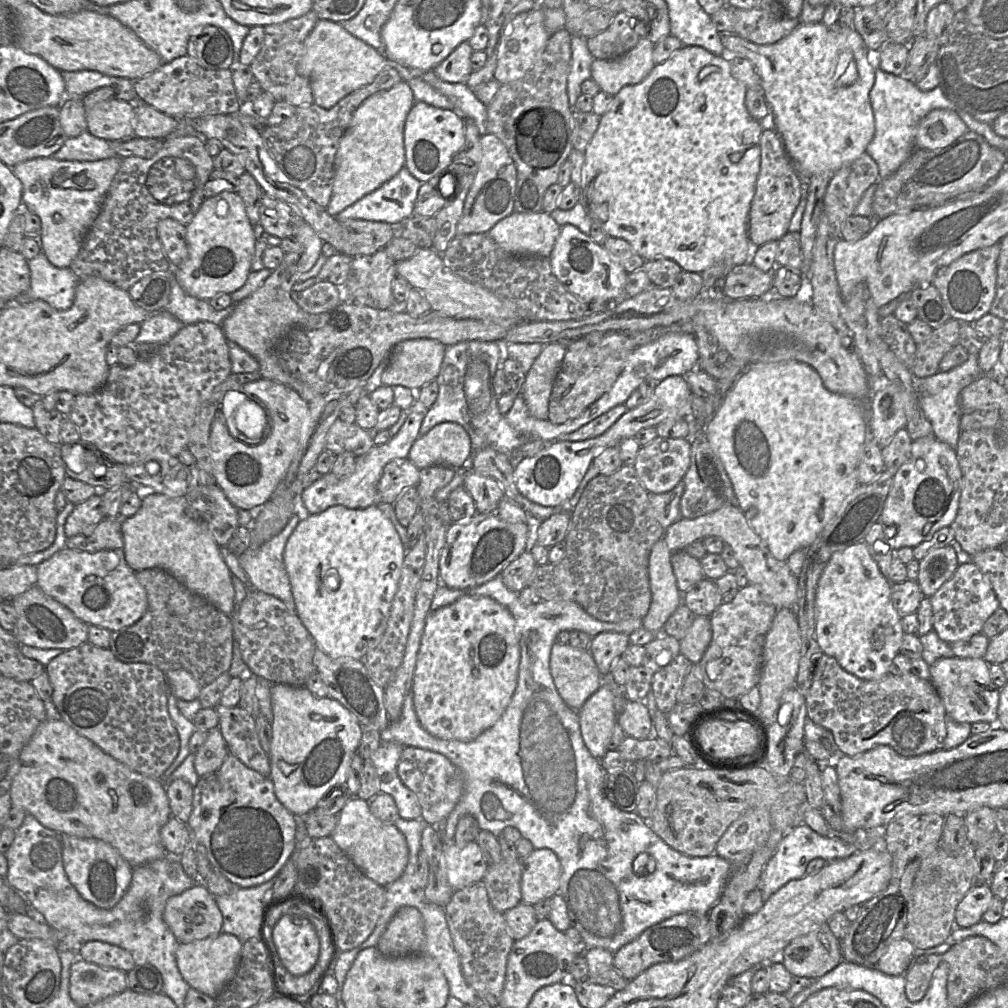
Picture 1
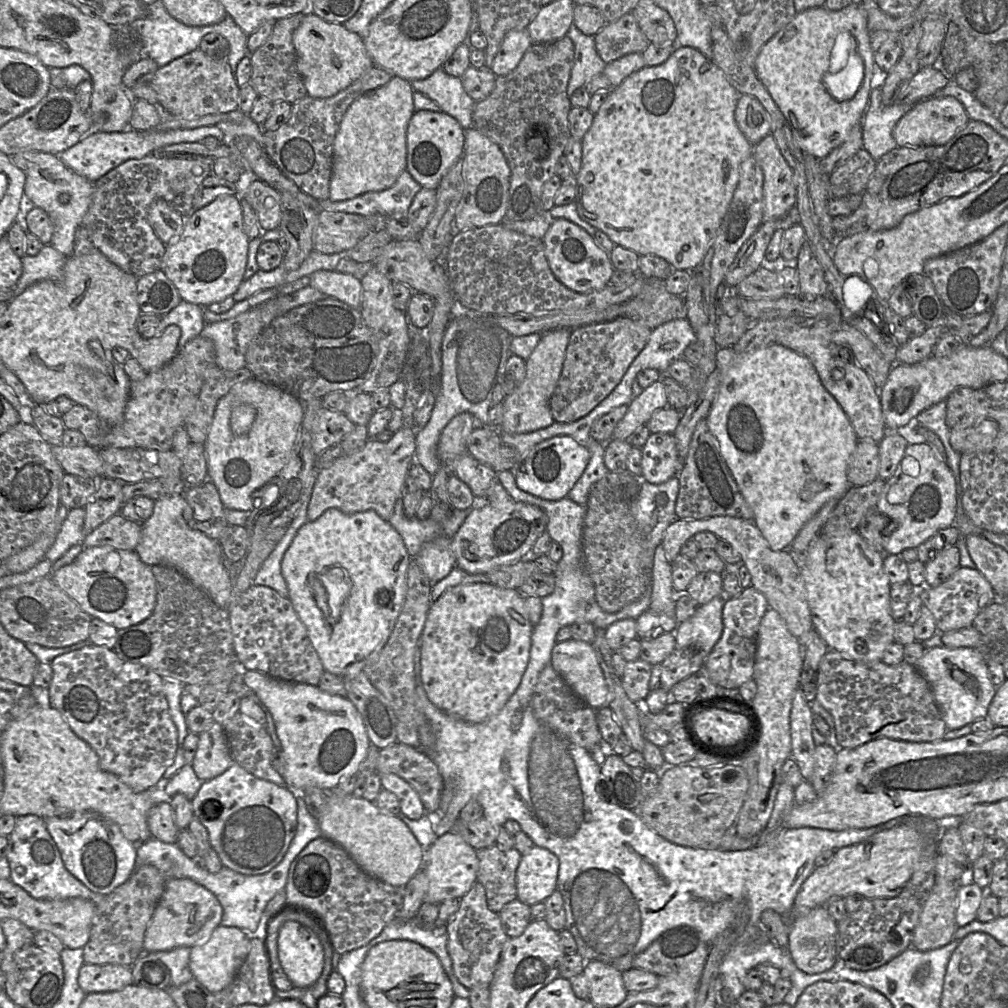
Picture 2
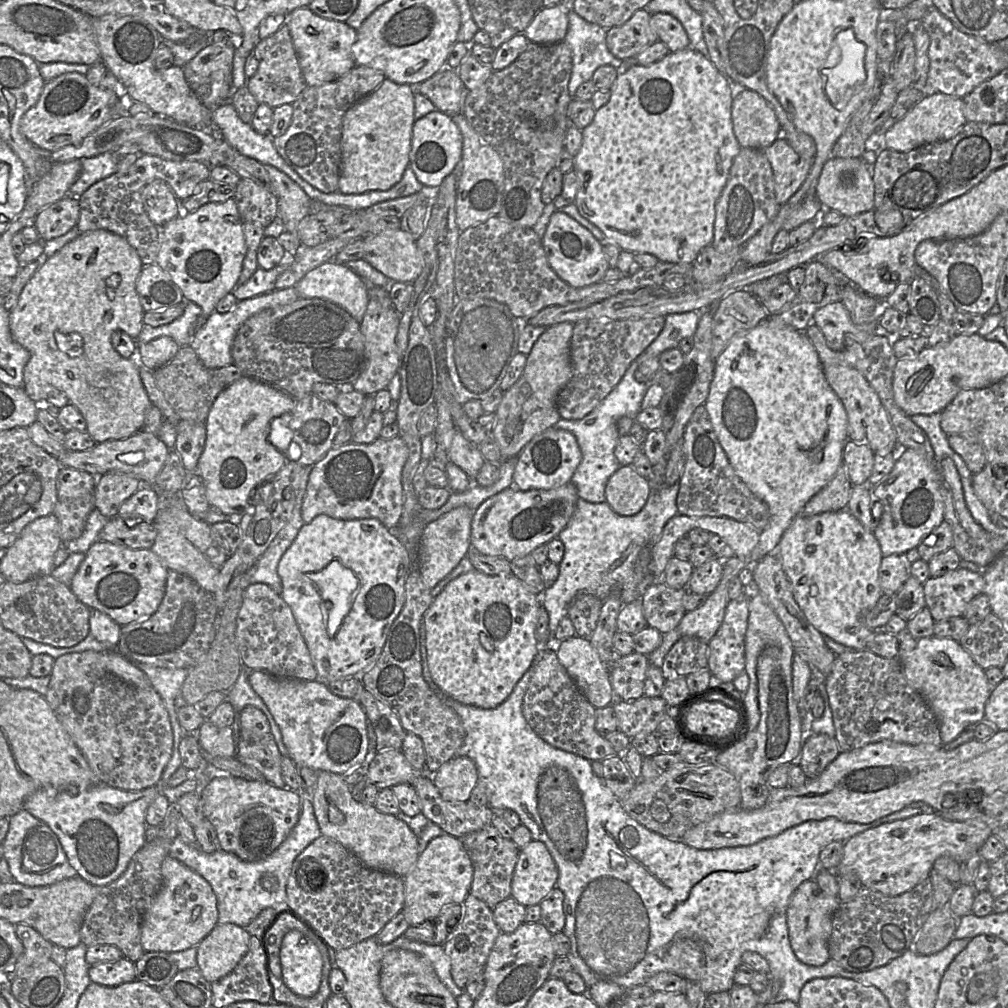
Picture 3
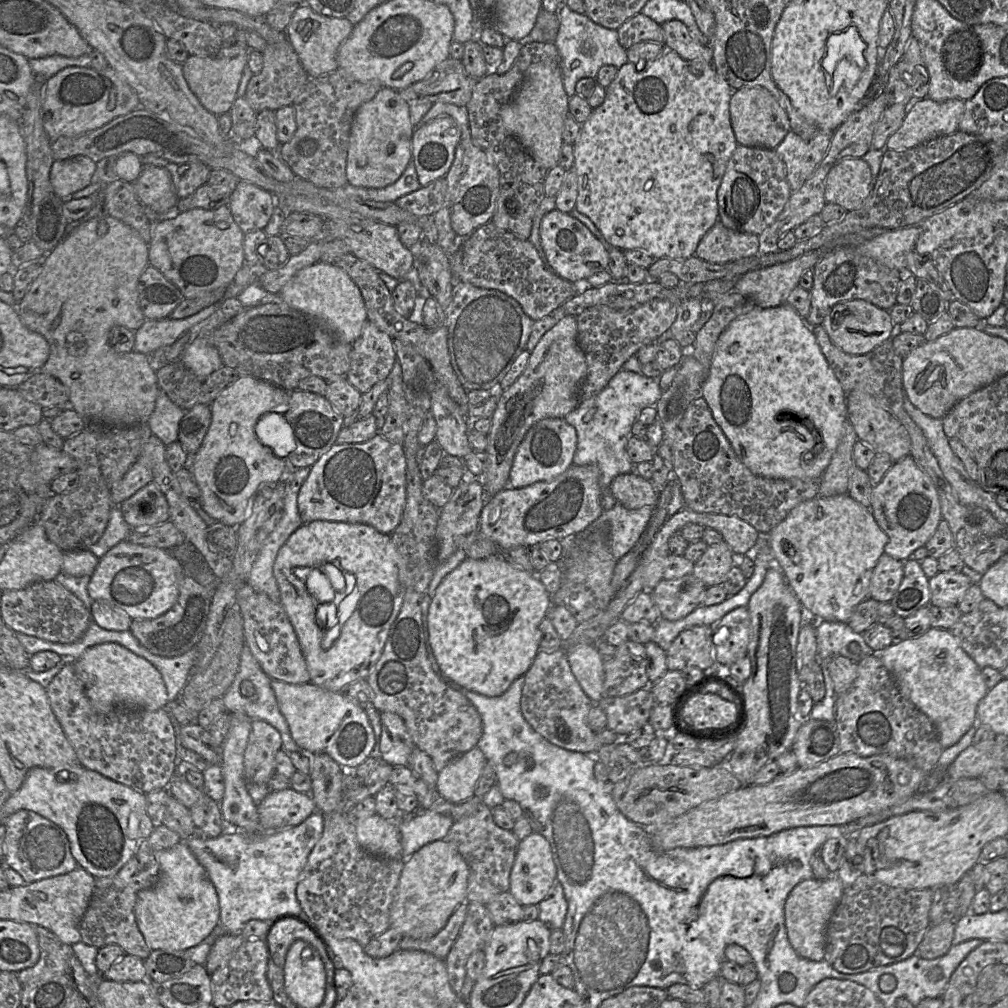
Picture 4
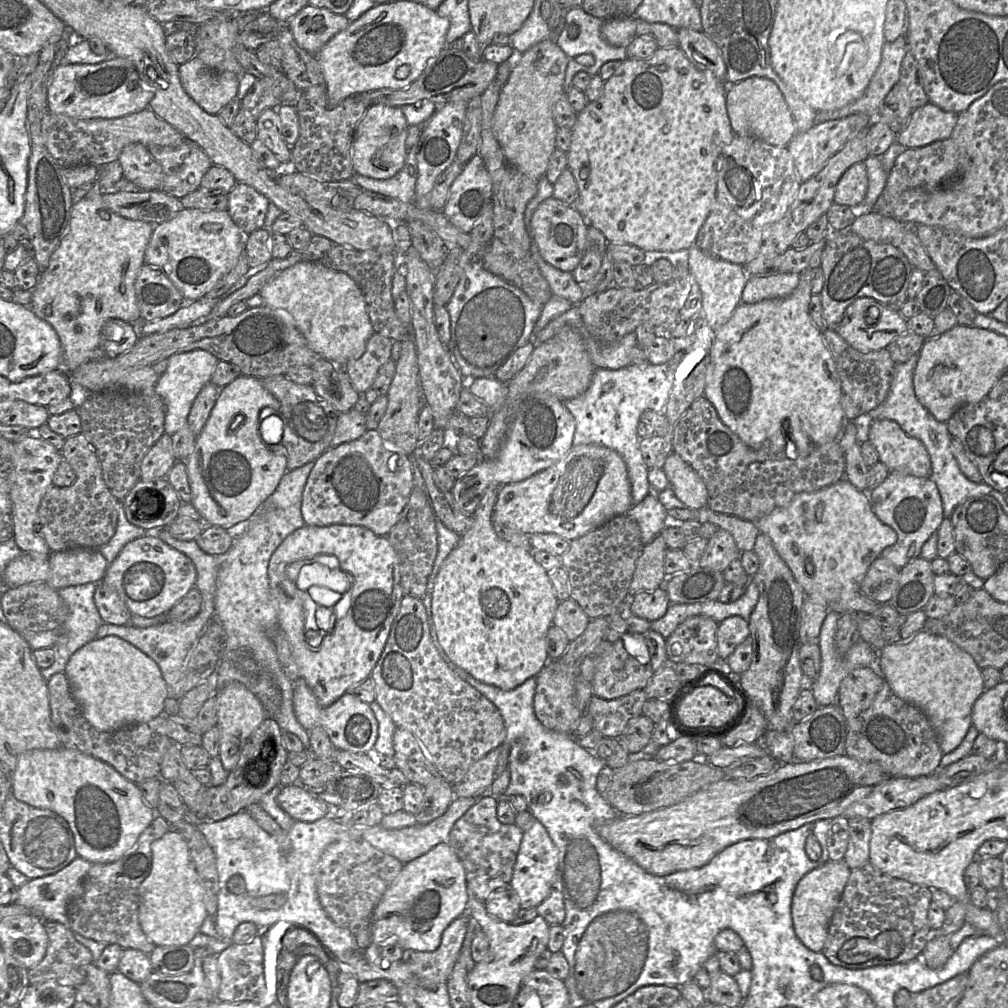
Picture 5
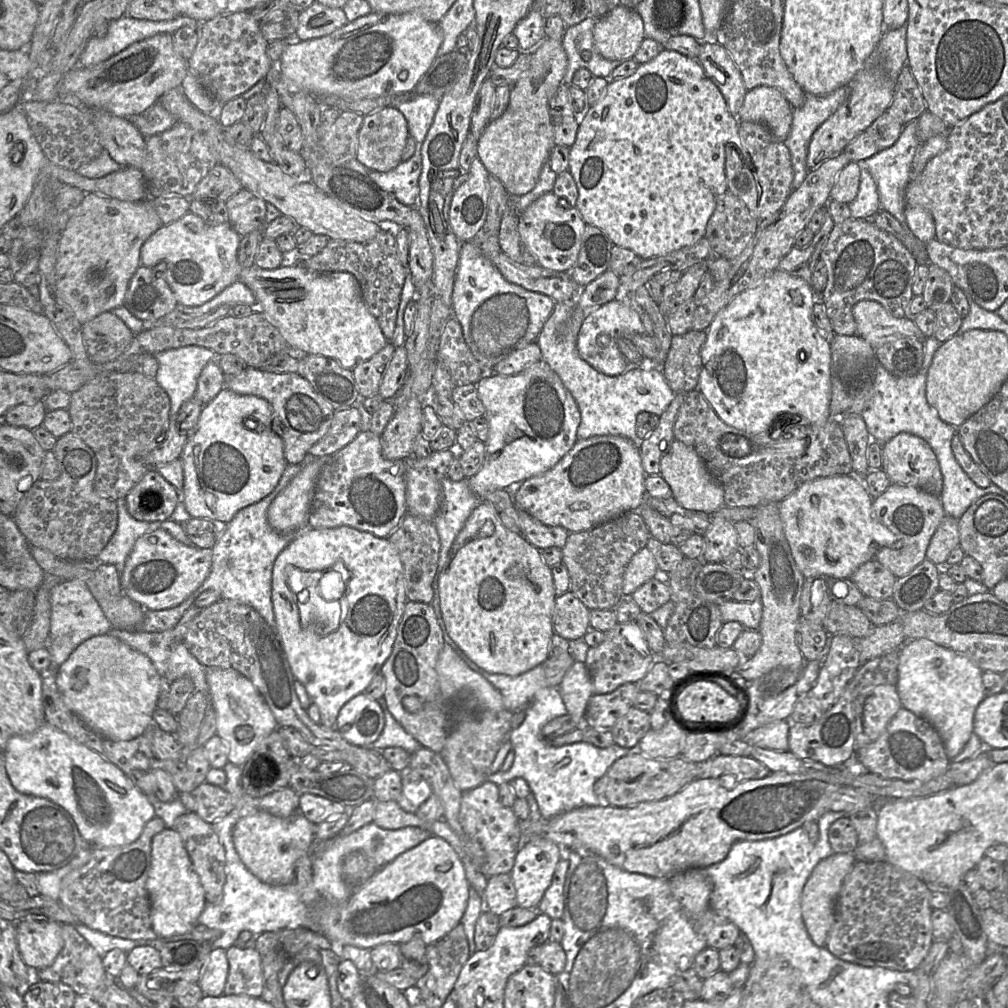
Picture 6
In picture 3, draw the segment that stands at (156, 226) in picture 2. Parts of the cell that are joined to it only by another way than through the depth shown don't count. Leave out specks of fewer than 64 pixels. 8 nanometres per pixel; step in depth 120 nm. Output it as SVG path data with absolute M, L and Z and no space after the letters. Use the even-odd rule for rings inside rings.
M154 179L148 183L142 189L141 198L146 214L157 227L186 210L171 187L162 179Z

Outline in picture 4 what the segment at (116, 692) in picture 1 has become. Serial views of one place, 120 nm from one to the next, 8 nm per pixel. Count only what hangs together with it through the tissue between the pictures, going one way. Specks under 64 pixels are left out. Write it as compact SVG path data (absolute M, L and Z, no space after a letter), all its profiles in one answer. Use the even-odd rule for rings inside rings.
M72 661L64 663L46 688L46 693L52 711L82 766L144 794L168 786L175 769L176 737L165 709L97 711L87 697Z

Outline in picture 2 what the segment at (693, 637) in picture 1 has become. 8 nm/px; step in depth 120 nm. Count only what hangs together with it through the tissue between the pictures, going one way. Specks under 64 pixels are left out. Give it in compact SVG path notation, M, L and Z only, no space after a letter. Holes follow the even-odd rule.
M725 596L713 598L698 607L692 617L680 623L674 632L676 647L693 648L706 658L719 640Z

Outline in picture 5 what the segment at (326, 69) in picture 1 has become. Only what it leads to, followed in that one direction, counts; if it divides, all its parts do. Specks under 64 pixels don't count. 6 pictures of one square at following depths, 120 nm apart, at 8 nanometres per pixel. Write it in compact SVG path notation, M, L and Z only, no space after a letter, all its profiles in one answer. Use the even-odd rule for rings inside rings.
M308 4L286 26L302 49L316 55L334 35L346 29L349 24L344 14Z

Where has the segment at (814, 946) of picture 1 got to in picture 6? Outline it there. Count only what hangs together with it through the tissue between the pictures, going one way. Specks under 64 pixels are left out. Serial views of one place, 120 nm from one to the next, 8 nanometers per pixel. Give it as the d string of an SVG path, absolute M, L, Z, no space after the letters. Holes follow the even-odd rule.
M834 853L820 860L809 874L801 893L801 911L806 930L819 947L825 947L828 932L834 919L835 903L843 879L853 867L856 858L853 853Z

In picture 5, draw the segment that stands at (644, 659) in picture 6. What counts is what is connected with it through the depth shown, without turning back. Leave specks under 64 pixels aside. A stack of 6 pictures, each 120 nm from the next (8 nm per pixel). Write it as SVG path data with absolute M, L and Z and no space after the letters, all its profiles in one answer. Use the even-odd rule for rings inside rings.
M619 638L612 643L608 654L594 656L592 695L616 699L644 689L654 672L650 663L640 663L631 652Z

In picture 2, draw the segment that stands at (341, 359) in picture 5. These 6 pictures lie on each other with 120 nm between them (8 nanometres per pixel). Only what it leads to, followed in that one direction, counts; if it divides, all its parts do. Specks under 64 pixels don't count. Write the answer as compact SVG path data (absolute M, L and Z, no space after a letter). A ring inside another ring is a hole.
M317 270L309 275L310 286L328 297L360 309L362 301L361 280L337 270Z

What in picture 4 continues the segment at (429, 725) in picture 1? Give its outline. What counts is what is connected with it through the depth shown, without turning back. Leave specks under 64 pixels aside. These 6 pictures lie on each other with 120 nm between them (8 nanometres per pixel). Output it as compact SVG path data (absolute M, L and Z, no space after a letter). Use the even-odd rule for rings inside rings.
M500 554L485 559L466 558L459 566L447 574L434 591L428 610L428 633L425 632L425 646L428 658L438 676L452 688L466 689L478 694L497 697L502 695L511 684L520 676L524 676L532 665L537 653L540 651L540 630L541 621L548 616L552 609L551 595L538 578L538 574L529 573L521 568L508 563Z

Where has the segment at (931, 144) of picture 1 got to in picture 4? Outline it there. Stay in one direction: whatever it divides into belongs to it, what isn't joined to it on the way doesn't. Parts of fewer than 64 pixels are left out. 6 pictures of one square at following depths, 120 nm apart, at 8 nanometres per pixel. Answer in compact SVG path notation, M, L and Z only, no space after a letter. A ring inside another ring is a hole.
M960 99L912 101L901 126L888 138L886 149L904 151L935 137L955 133L964 112L964 103Z

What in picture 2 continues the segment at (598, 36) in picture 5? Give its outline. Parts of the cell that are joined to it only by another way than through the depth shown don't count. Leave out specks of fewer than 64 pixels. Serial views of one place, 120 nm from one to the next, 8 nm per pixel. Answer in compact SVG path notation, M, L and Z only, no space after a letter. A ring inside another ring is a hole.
M573 24L567 35L574 45L574 60L567 87L567 95L570 98L578 88L603 73L606 63L596 51L594 36L583 34Z

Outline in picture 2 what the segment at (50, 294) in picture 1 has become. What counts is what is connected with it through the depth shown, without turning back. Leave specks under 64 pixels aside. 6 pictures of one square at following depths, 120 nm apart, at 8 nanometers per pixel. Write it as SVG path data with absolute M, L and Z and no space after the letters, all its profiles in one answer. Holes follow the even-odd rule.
M43 245L34 256L24 255L22 274L13 288L14 295L20 295L30 285L41 280L60 280L66 258L51 245Z

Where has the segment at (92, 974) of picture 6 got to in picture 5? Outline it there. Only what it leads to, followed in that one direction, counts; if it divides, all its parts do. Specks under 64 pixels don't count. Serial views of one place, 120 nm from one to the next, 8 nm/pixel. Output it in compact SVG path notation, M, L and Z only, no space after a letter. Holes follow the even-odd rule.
M45 921L44 924L48 936L46 955L38 965L28 970L30 985L57 982L76 988L82 982L80 967L94 963L93 956L87 947L75 939L75 932L69 926L53 921Z

